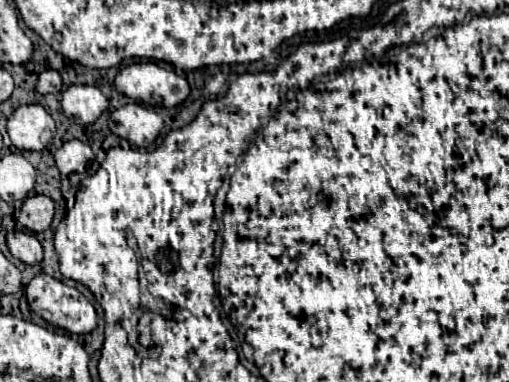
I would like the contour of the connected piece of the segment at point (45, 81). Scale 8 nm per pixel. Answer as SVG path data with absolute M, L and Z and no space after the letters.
M45 70L39 74L37 92L45 94L59 94L61 92L61 76L57 70Z

